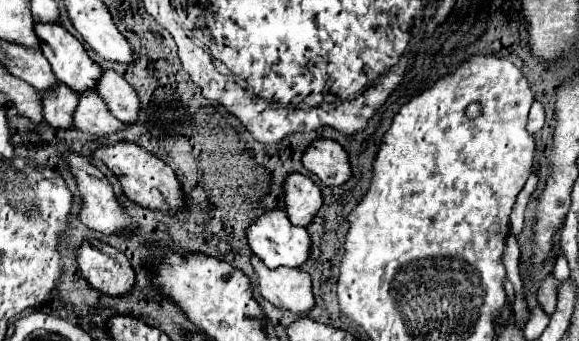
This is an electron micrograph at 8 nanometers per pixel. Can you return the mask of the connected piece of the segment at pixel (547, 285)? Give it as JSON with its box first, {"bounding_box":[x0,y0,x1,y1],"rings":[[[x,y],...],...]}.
{"bounding_box":[537,272,557,316],"rings":[[[549,272],[547,278],[543,280],[541,288],[537,290],[537,304],[547,316],[551,316],[551,310],[555,310],[555,302],[557,302],[557,298],[555,298],[555,282],[557,280],[555,280],[553,272]]]}

